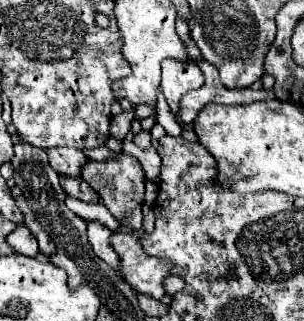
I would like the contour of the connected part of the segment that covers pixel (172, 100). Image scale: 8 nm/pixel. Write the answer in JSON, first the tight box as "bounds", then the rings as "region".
{"bounds":[162,59,204,113],"region":[[[190,59],[162,61],[162,89],[172,113],[176,113],[184,93],[188,93],[190,89],[200,89],[202,85],[204,85],[204,73],[196,65],[196,61]]]}

